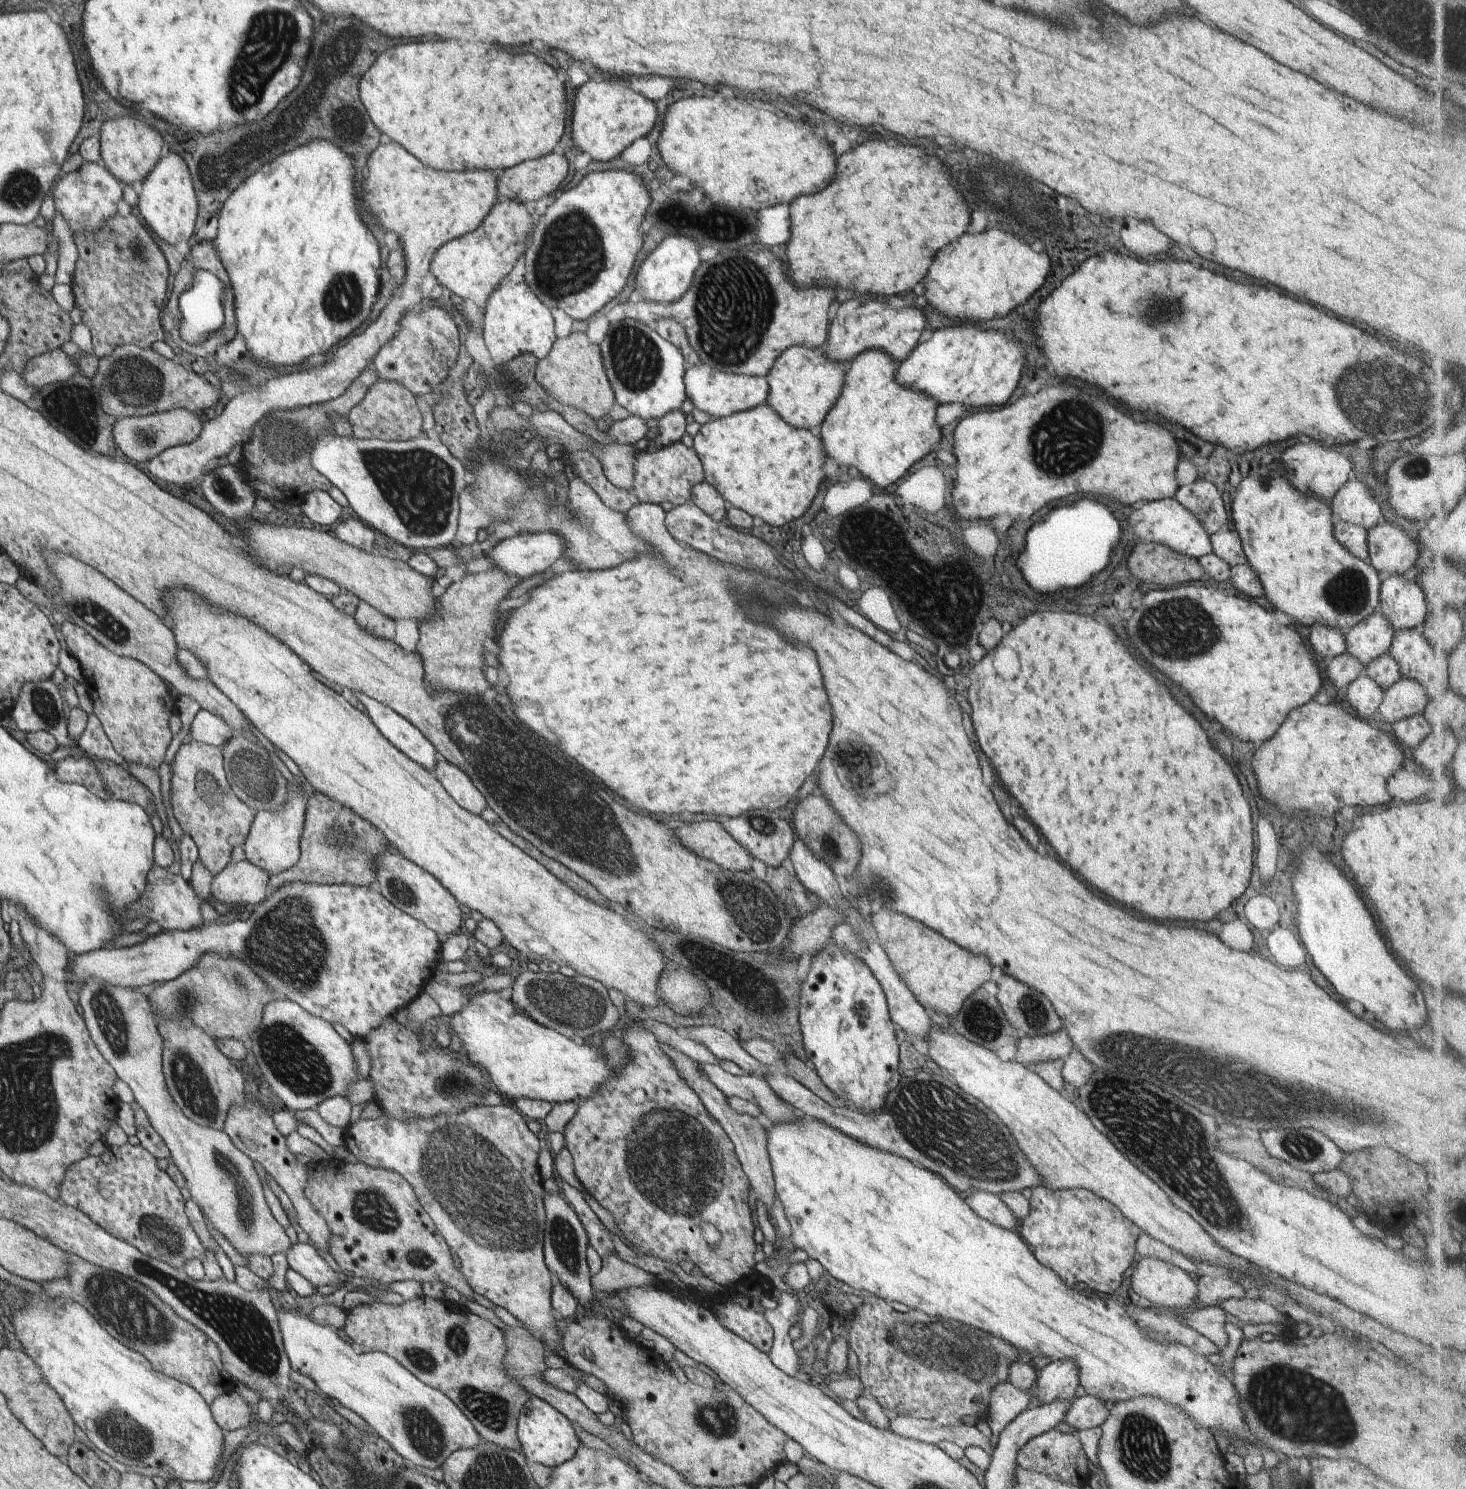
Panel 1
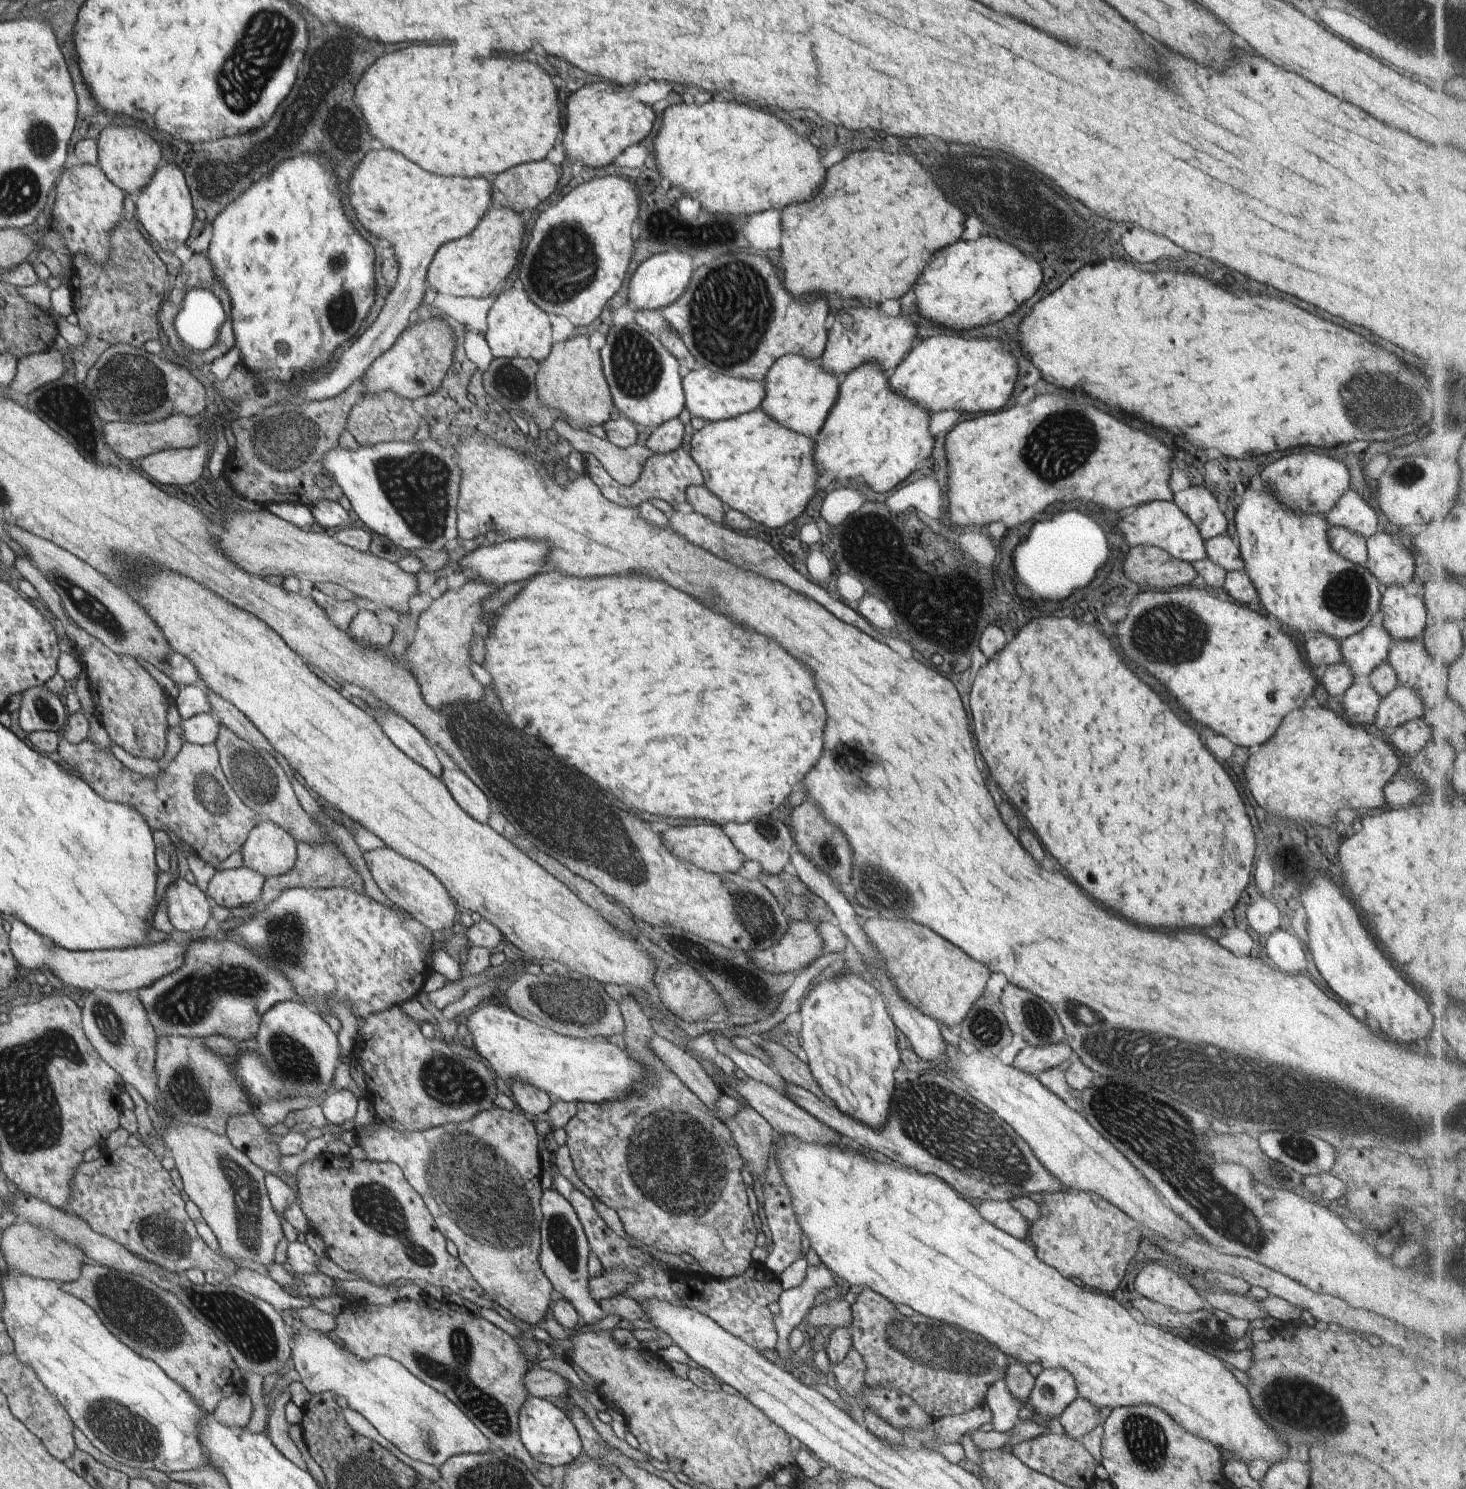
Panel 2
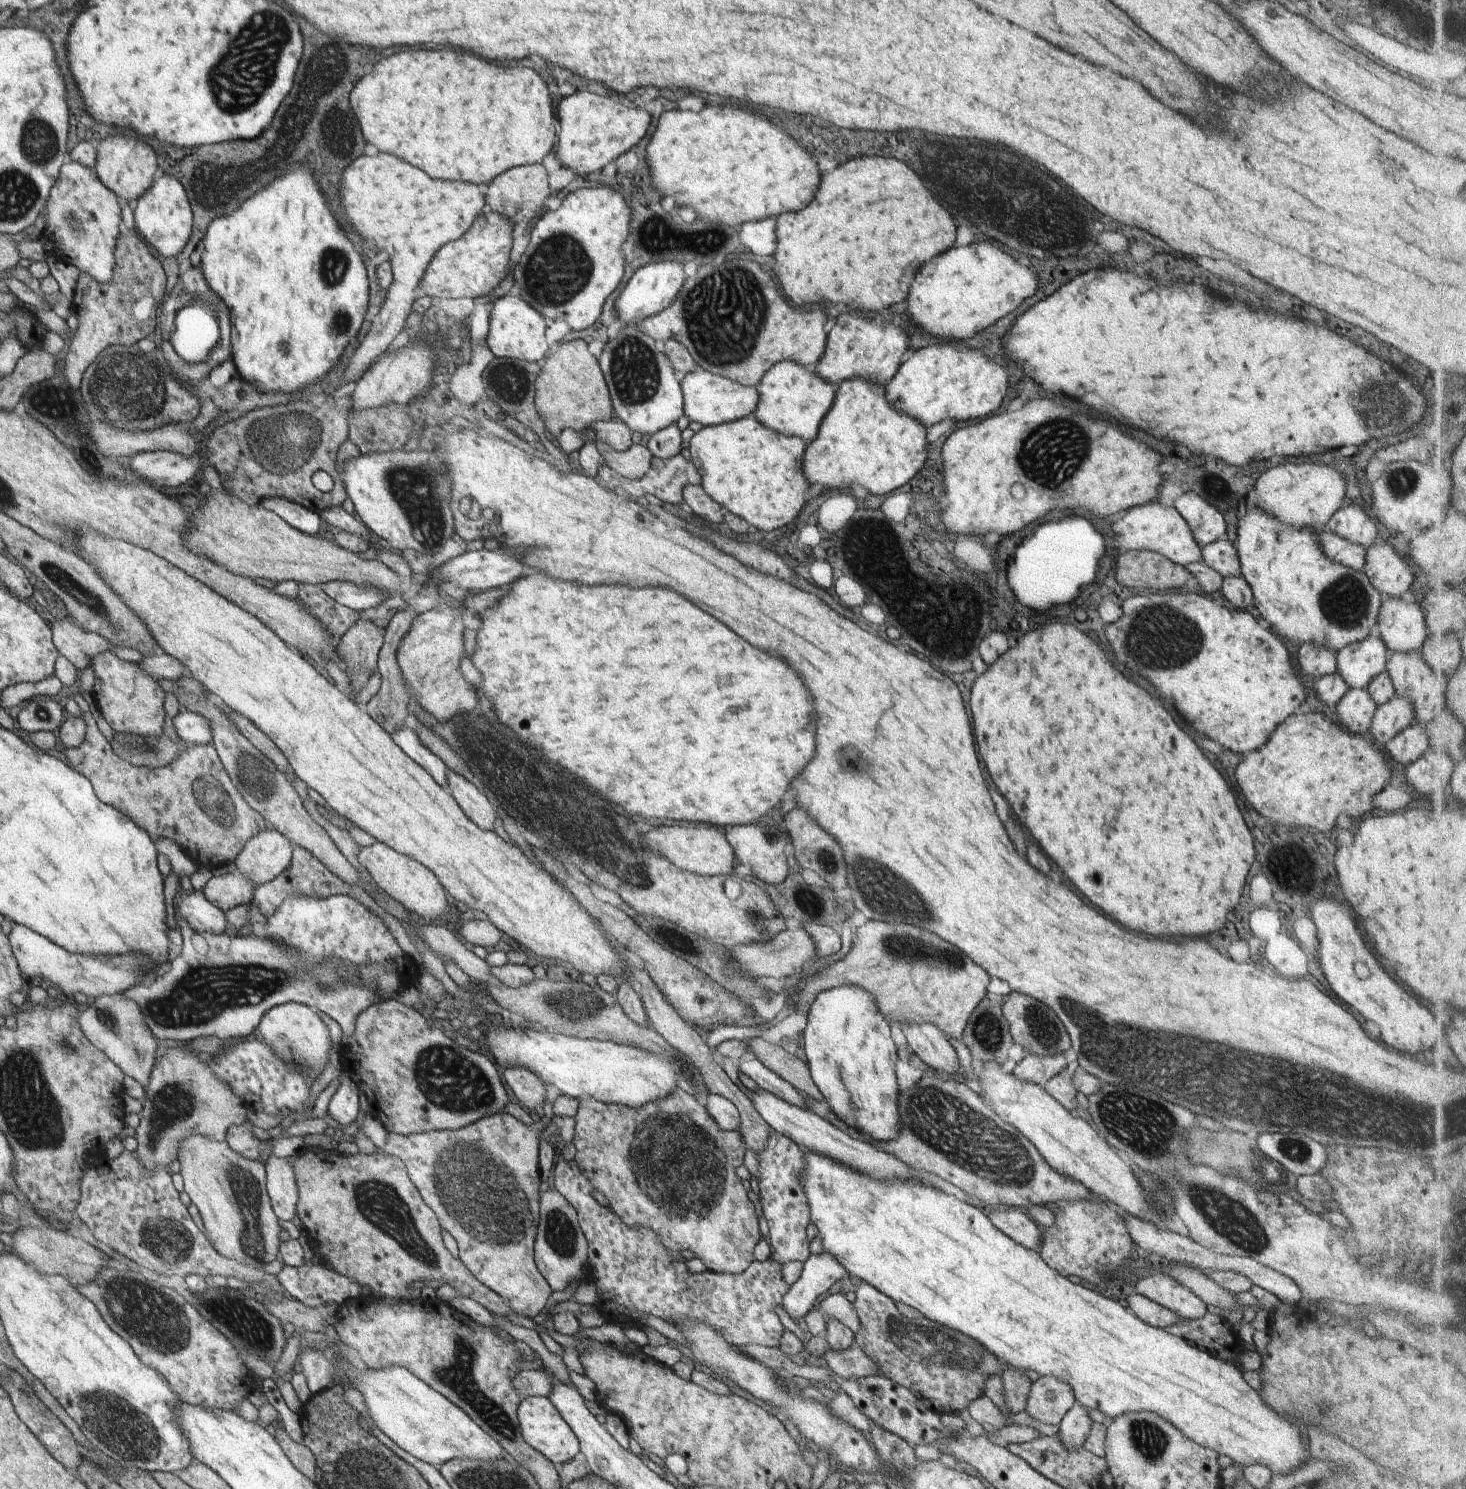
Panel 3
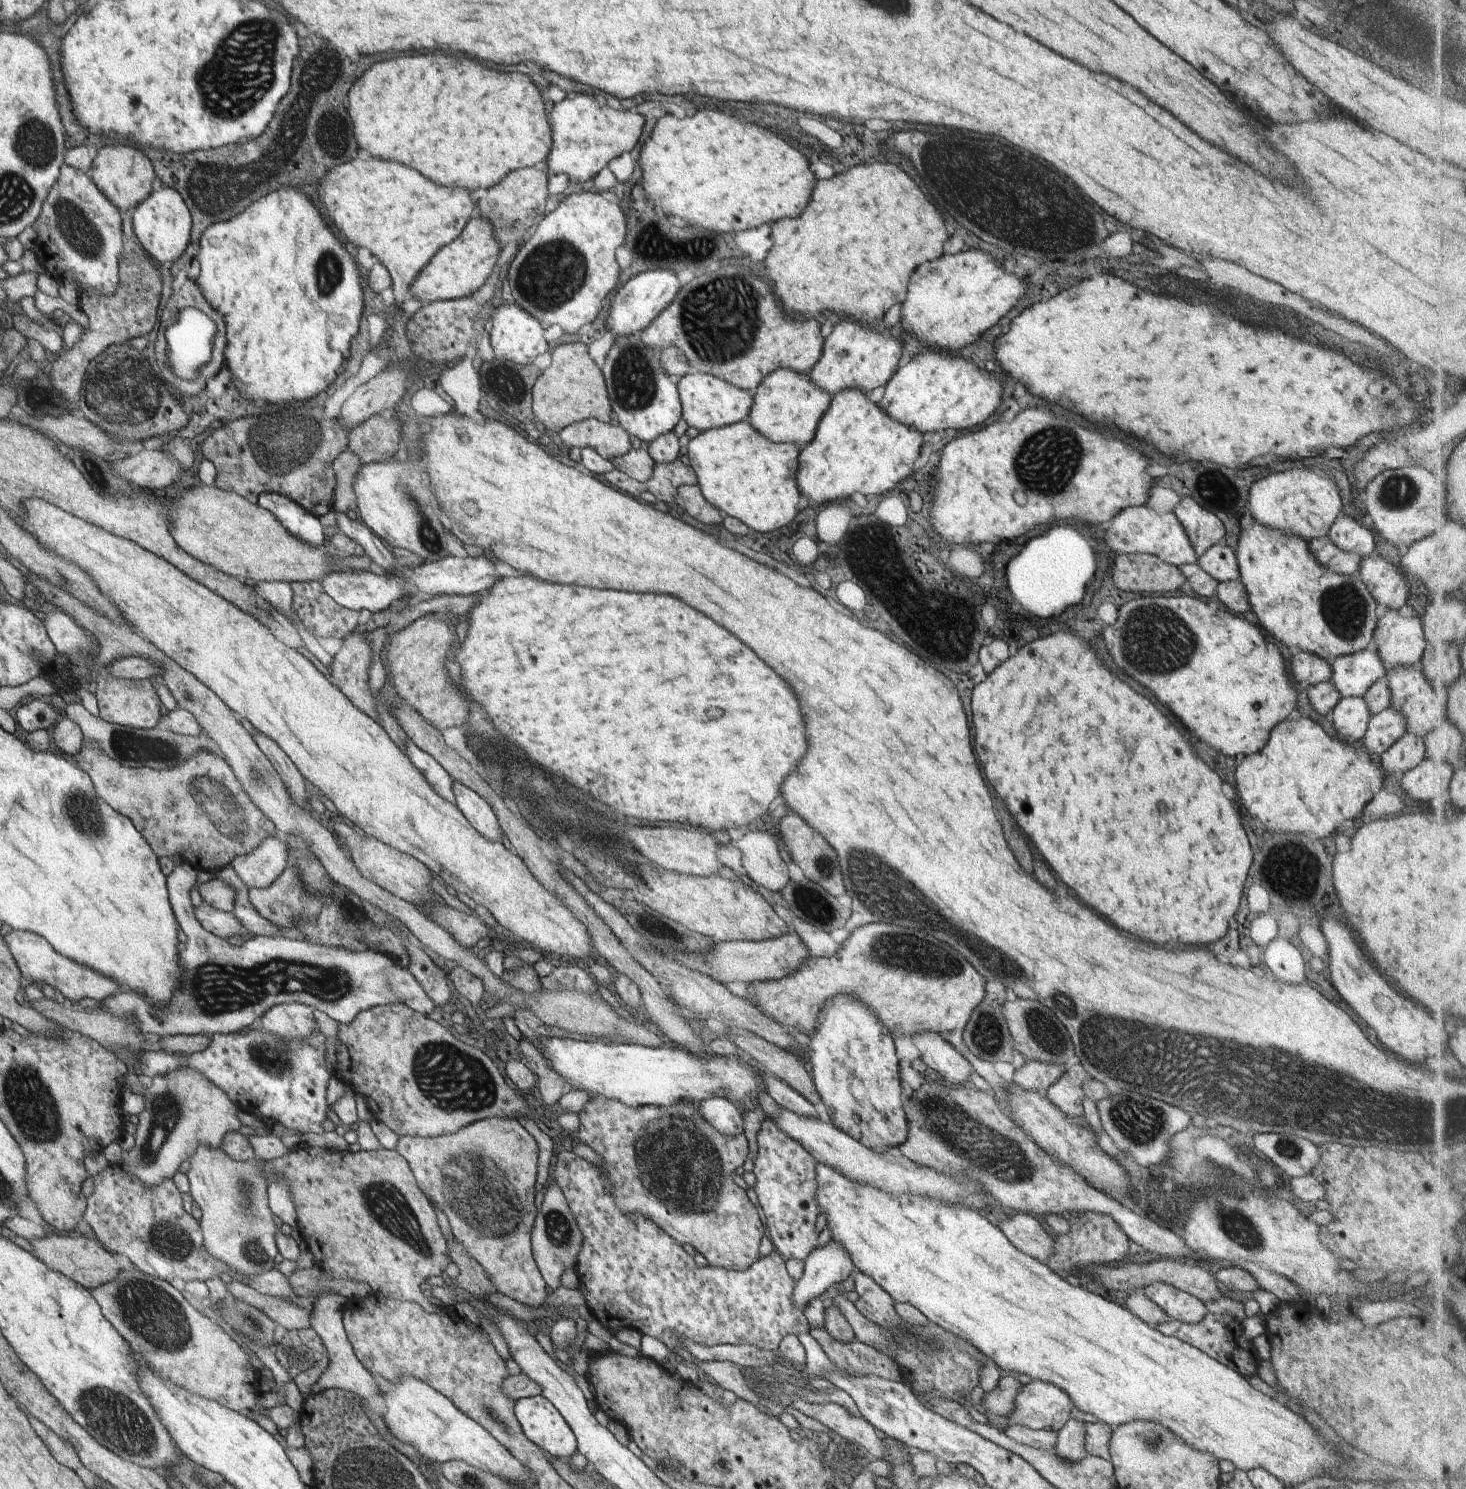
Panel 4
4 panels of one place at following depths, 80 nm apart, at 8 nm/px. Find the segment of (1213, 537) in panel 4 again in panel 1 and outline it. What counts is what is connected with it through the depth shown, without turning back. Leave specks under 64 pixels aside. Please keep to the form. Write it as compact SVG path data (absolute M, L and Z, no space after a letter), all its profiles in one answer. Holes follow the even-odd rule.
M1196 479L1192 484L1178 486L1175 499L1195 515L1209 536L1227 524L1222 494L1206 480Z

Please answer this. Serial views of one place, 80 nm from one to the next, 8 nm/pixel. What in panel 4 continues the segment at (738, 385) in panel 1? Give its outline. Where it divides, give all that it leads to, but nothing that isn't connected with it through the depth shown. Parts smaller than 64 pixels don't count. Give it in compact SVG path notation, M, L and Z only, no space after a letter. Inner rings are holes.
M704 372L686 374L680 378L677 388L682 404L682 419L688 423L688 427L694 427L700 432L746 421L754 404L753 392L741 390L726 380Z

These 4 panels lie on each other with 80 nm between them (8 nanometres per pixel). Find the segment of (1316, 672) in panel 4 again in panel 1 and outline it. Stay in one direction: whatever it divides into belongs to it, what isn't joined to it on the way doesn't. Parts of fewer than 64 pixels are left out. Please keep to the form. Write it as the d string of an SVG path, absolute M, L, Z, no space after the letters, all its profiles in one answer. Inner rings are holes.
M1312 625L1308 642L1312 646L1312 654L1318 661L1334 658L1347 652L1344 632L1333 627Z

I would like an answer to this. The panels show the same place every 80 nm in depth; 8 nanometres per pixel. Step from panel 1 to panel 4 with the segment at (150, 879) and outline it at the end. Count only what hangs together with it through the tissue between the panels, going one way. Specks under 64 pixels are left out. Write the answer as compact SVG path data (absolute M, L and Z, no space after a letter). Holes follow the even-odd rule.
M202 902L194 907L194 914L206 930L219 938L229 939L231 936L242 935L248 932L242 924L236 919L233 913L217 910L208 904Z

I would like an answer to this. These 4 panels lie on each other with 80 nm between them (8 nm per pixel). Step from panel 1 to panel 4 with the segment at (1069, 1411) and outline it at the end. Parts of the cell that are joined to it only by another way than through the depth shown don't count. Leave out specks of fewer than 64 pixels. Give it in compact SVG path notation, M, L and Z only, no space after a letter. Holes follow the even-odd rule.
M1070 1418L1057 1433L1056 1454L1068 1462L1080 1462L1087 1454L1084 1441L1084 1422Z

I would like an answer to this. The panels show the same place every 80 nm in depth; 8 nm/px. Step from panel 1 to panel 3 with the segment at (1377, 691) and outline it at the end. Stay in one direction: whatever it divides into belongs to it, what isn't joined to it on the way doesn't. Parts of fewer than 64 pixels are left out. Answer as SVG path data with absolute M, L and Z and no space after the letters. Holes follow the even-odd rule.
M1366 688L1348 689L1347 693L1336 704L1340 726L1349 733L1368 737L1377 707Z

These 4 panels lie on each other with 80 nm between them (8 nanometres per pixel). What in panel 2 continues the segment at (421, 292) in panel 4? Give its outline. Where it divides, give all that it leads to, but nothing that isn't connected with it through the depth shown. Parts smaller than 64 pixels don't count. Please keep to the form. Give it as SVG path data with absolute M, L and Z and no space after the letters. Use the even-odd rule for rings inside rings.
M493 206L470 234L447 242L435 254L427 270L428 290L474 298L495 294L496 286L510 276L518 262L525 225L516 211Z

